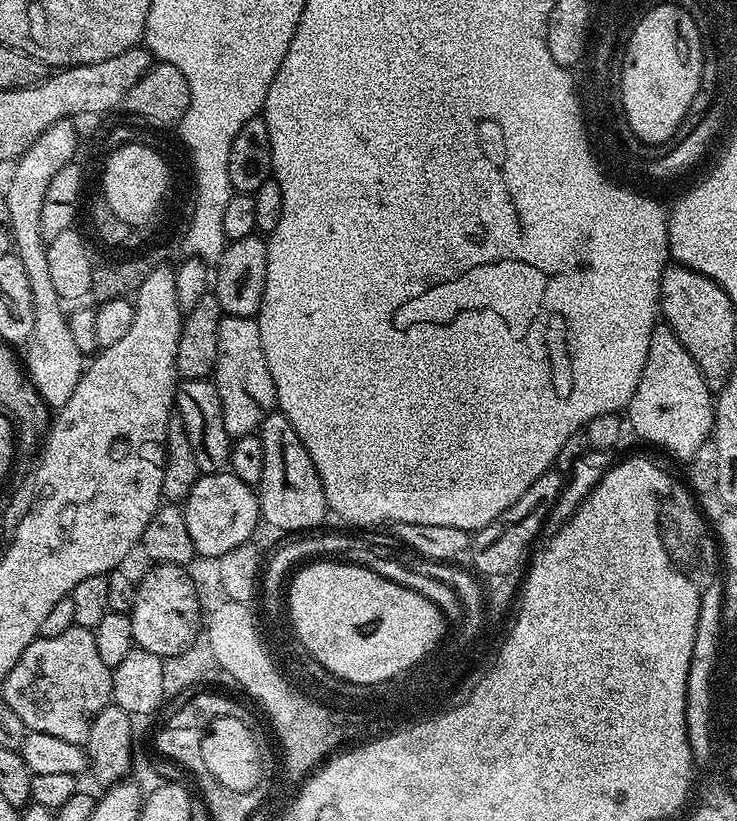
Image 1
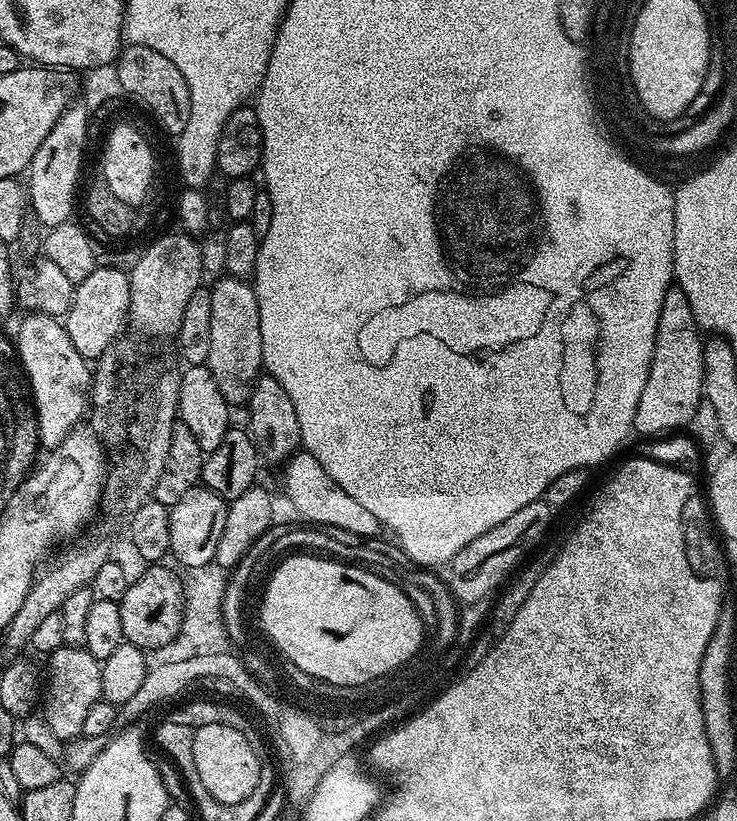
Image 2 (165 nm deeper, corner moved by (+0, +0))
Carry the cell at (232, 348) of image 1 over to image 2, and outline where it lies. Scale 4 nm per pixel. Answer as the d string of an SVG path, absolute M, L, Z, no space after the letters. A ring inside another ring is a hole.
M221 275L217 284L211 285L210 294L210 354L206 367L214 374L222 398L230 406L247 405L257 380L262 375L262 322L258 318L256 289L247 279Z

